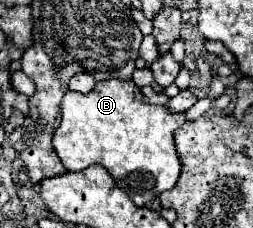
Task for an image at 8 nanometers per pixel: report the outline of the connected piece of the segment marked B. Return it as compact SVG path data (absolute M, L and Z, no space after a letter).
M104 80L96 82L96 86L88 94L68 92L60 104L62 120L54 132L54 150L62 160L68 172L80 172L92 164L100 164L108 170L108 174L116 180L116 184L128 192L136 206L148 206L158 194L176 186L182 164L176 156L174 132L184 124L184 114L170 114L166 106L152 106L142 102L142 90L132 82L122 80Z

